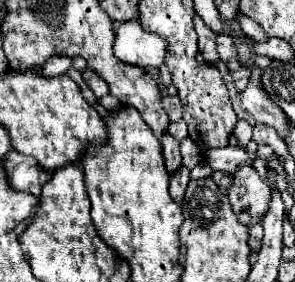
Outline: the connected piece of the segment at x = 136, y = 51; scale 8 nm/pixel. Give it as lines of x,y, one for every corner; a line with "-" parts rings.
138,21
120,23
114,31
114,55
124,61
144,69
156,69
164,63
166,41
154,33
142,29

